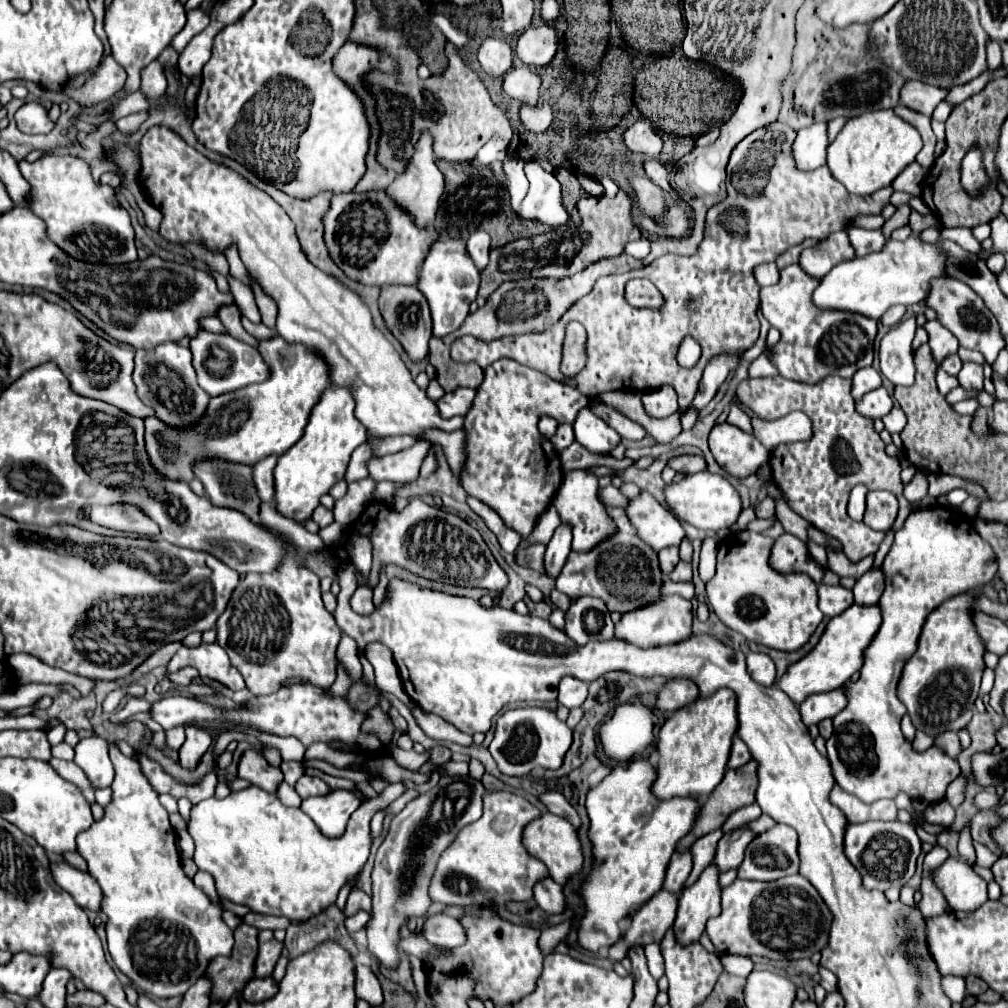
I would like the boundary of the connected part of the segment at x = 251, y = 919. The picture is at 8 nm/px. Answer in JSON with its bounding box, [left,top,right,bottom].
[242,912,291,930]

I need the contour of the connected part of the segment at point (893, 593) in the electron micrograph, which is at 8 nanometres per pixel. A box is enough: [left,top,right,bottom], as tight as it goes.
[826,505,998,804]

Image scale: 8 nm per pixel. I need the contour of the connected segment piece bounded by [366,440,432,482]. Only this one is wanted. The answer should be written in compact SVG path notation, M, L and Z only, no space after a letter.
M416 442L412 448L398 454L388 454L382 458L368 460L368 474L374 482L392 480L392 482L414 482L418 478L418 468L430 452L430 442Z

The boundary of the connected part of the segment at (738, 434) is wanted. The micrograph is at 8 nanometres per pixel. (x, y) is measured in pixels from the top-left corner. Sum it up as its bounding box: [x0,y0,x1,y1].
[708,422,768,478]

